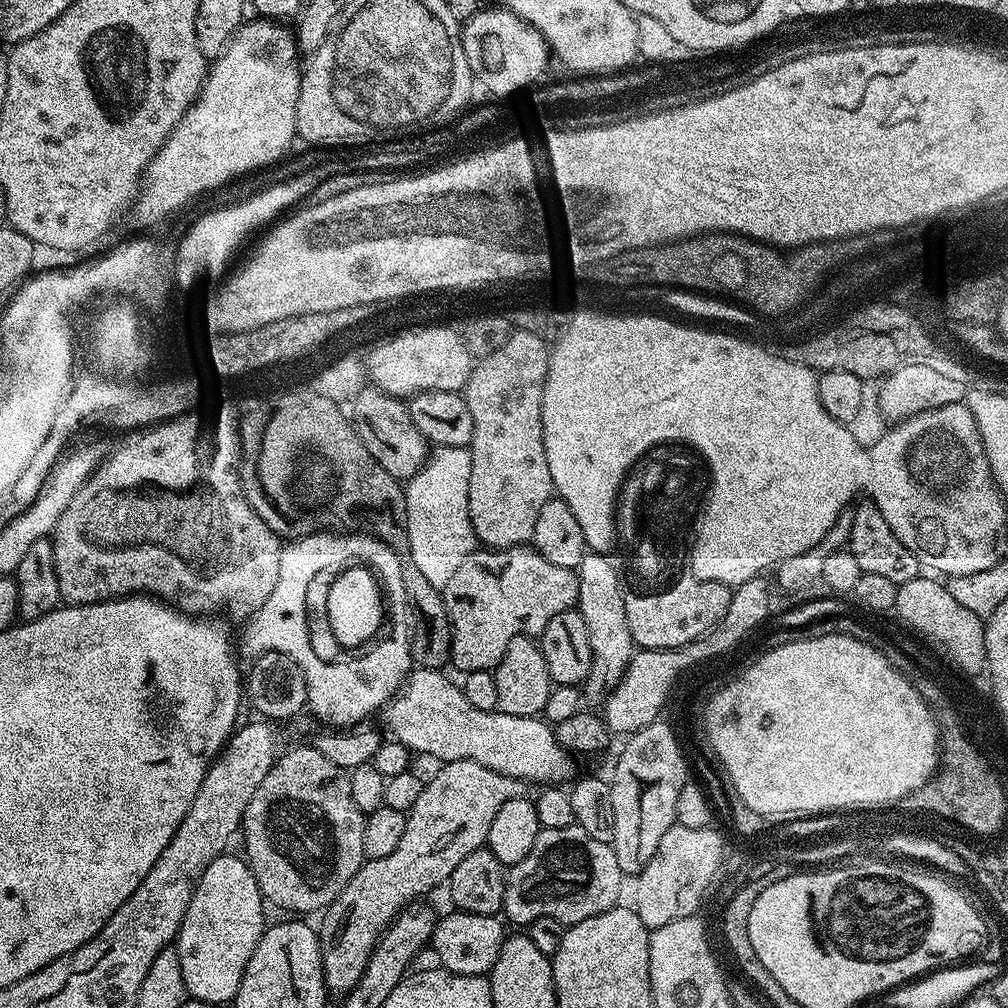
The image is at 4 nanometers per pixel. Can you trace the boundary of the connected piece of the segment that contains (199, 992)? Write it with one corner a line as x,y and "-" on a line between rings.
225,854
214,858
196,883
174,947
182,962
182,982
193,1000
231,1005
238,994
246,962
266,927
266,901
247,859

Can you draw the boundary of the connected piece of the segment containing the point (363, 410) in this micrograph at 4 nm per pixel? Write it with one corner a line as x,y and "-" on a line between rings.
368,392
360,396
357,404
360,413
360,440
370,450
370,454
395,480
407,482
419,474
420,469
428,463
430,445
428,439
414,426
408,405
405,401
396,400
388,395
375,395

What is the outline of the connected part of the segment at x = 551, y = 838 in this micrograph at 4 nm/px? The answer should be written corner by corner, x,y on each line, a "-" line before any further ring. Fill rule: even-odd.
575,826
562,830
541,828
534,842
534,850
530,850
530,854
522,858
522,862
507,869
502,912
509,921
517,920
521,926
531,924
534,918
554,918
560,924
571,926
617,907
621,903
620,887
624,883
624,871
618,866
618,858
610,844
597,842
595,838
590,838
590,834
586,834
586,830

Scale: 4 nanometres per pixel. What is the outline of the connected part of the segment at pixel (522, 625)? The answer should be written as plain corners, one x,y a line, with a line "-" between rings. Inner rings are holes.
521,546
518,548
484,548
483,550
474,550
466,558
466,562
462,562
462,566
458,566
454,578
450,578
450,582
444,585
442,589
445,608
448,611
449,622
452,624
452,651
451,651
451,667
456,667
460,674
470,672
487,672
495,669
497,662
502,658
502,654
506,654
506,646
510,646
510,642
519,636
530,636
539,638
546,630
546,626
550,622
550,618
554,618
554,614
562,614
563,612
573,611
577,607
580,599
580,578
579,575
571,568
563,568
562,566
554,566
552,562
546,562
546,558
542,558
542,554
536,551
532,546

